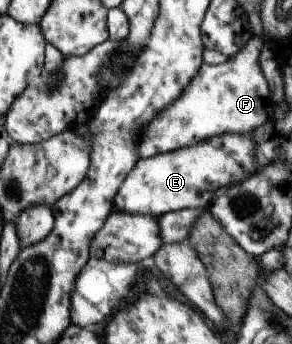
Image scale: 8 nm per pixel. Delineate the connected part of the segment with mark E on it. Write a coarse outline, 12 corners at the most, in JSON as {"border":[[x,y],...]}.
{"border":[[252,132],[138,159],[112,213],[207,208],[256,170]]}

